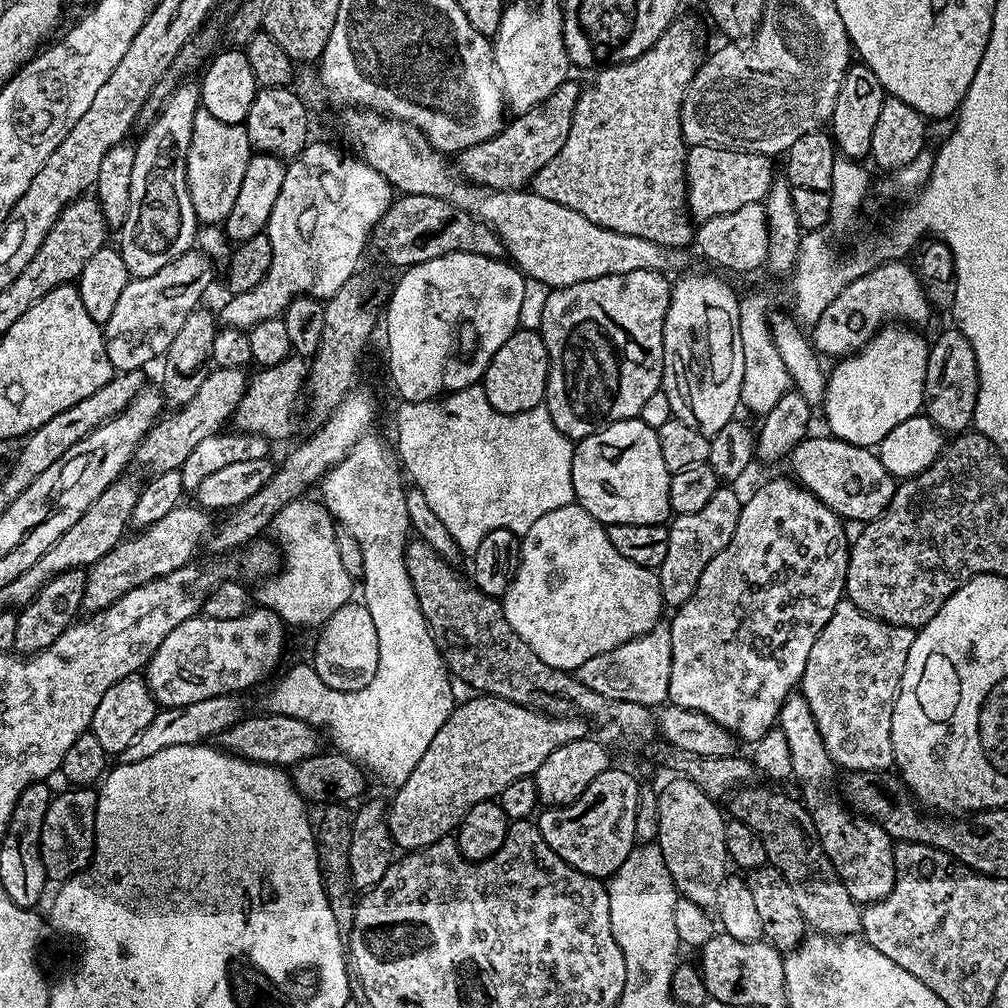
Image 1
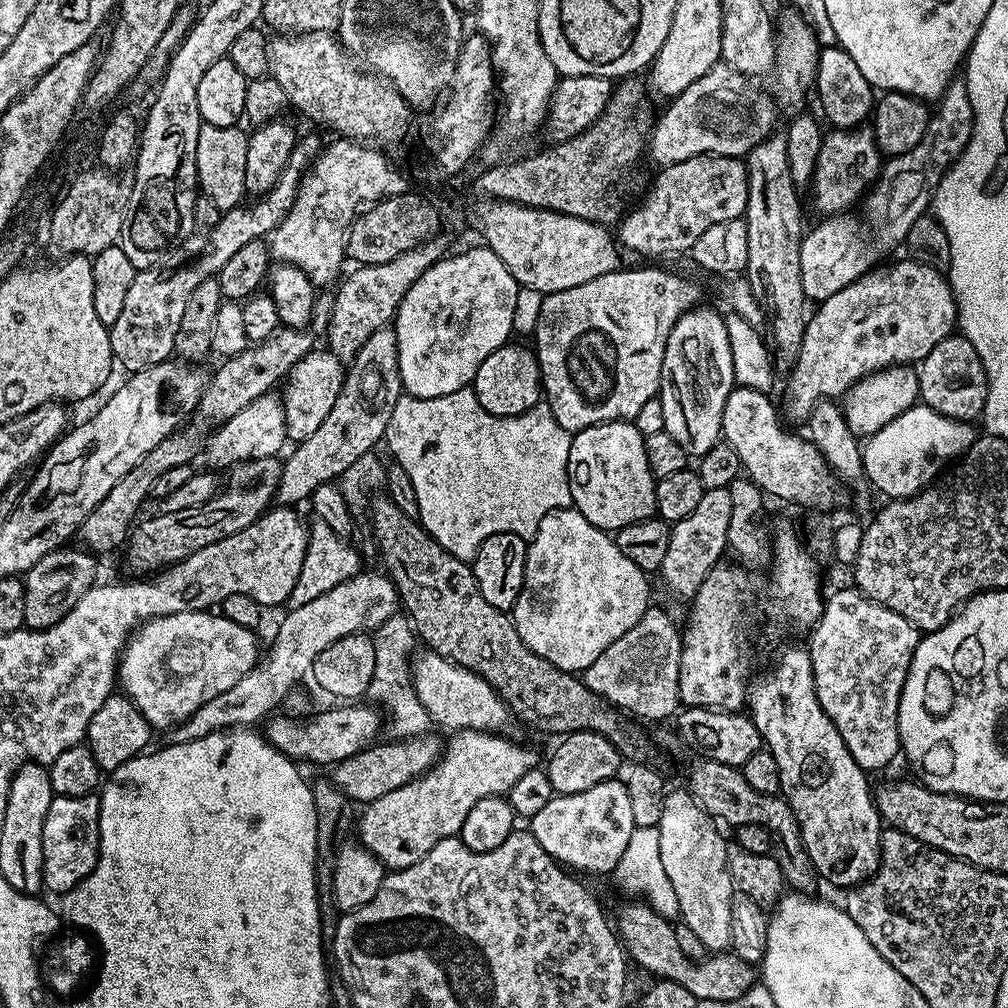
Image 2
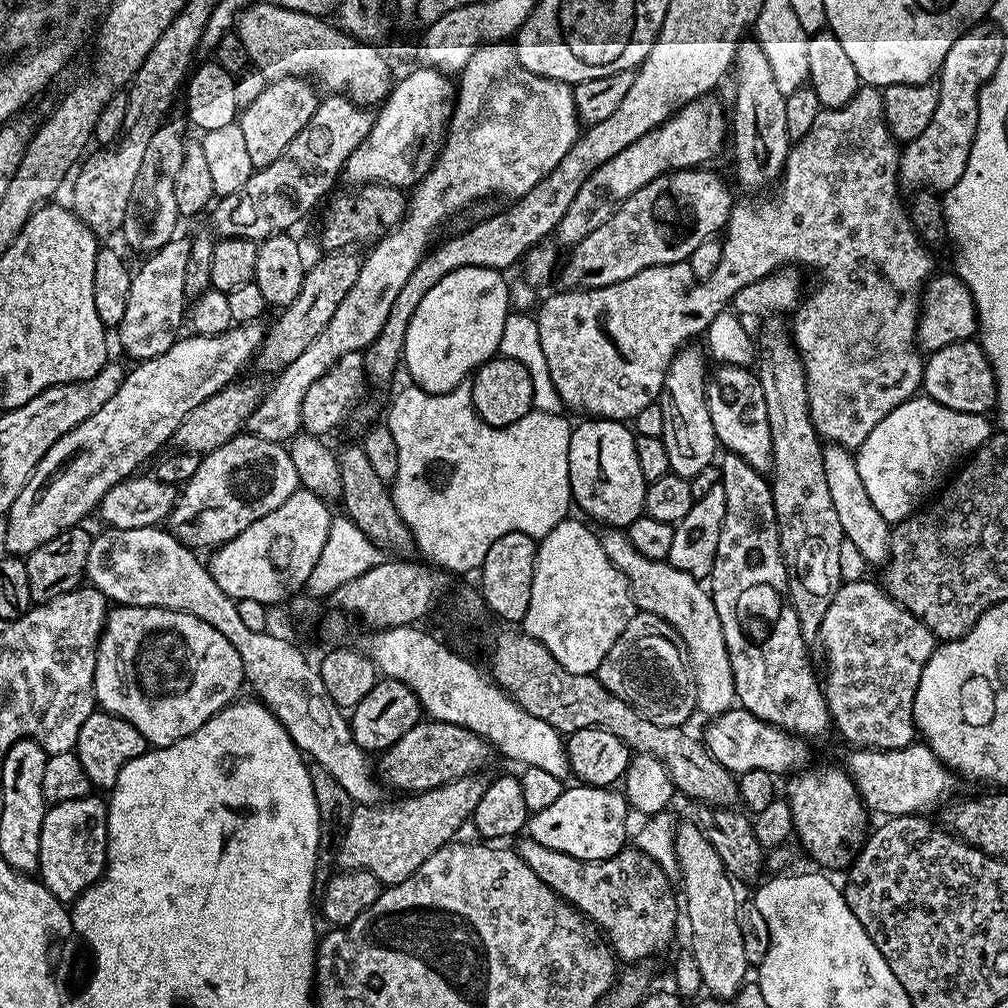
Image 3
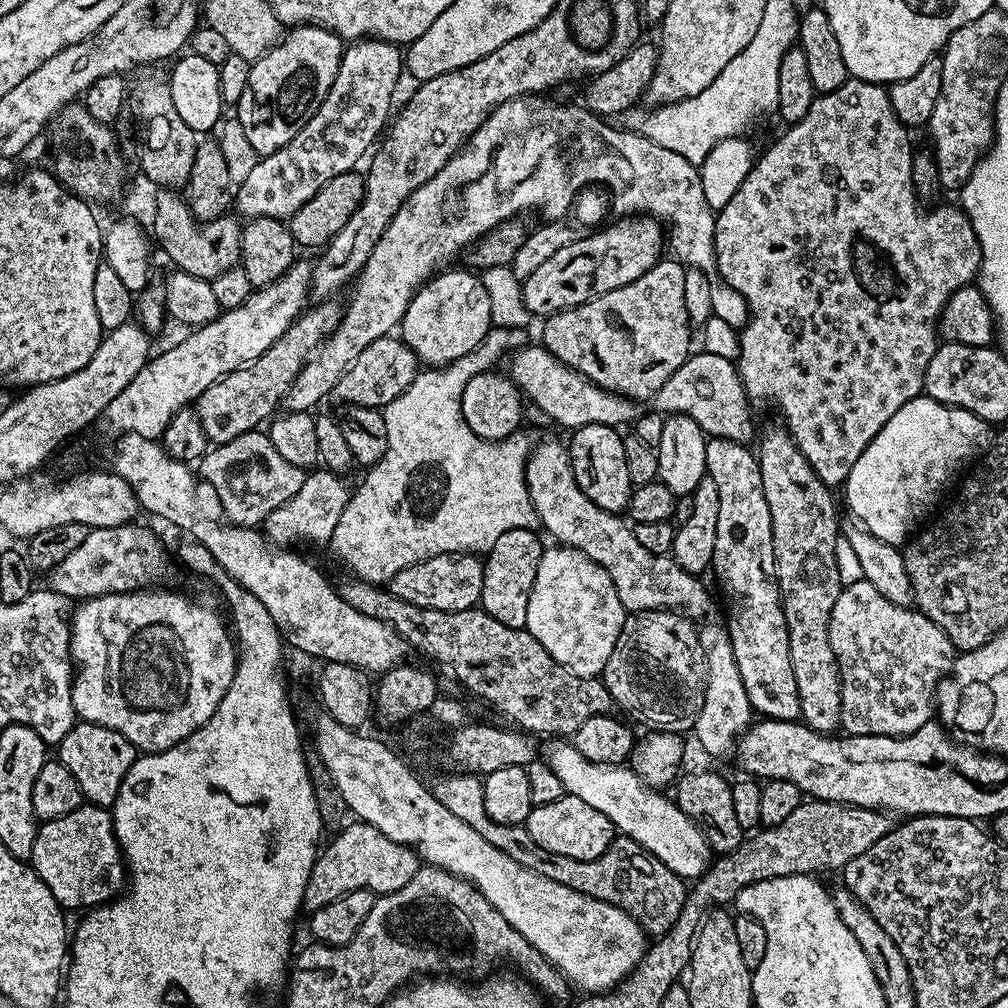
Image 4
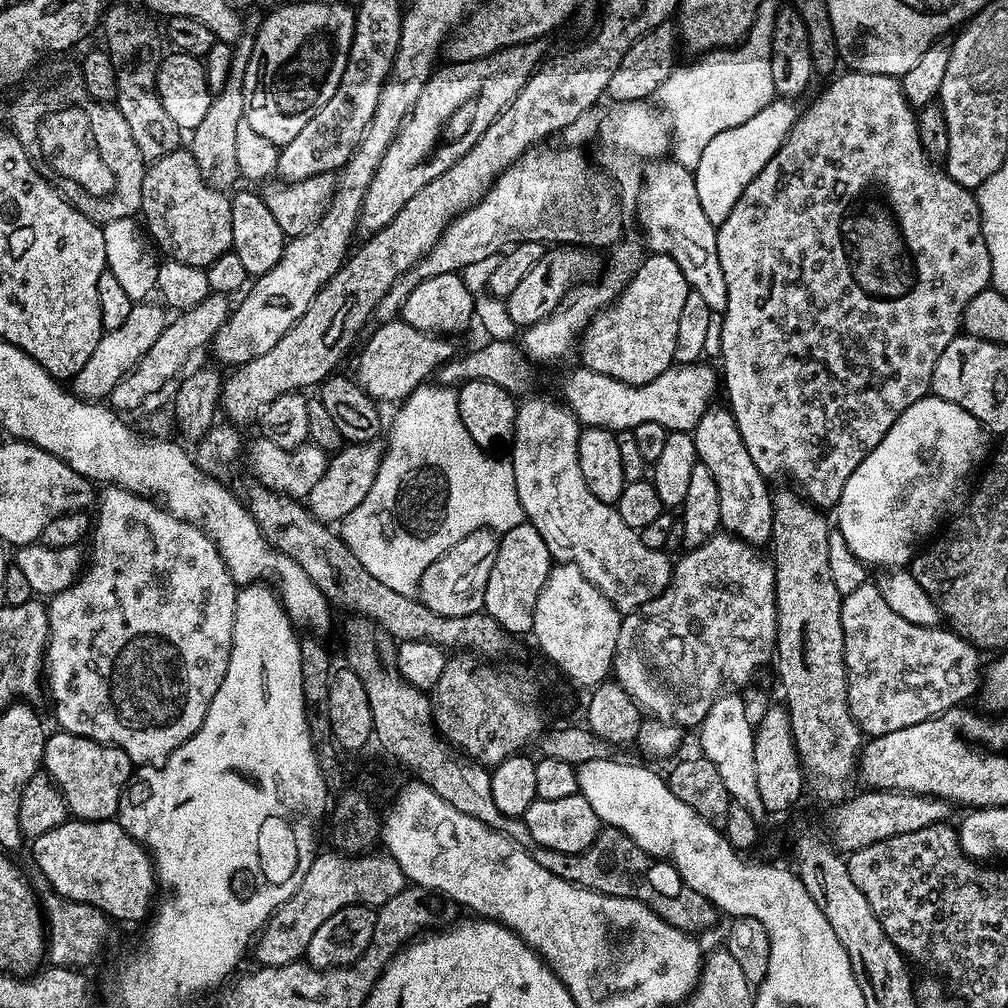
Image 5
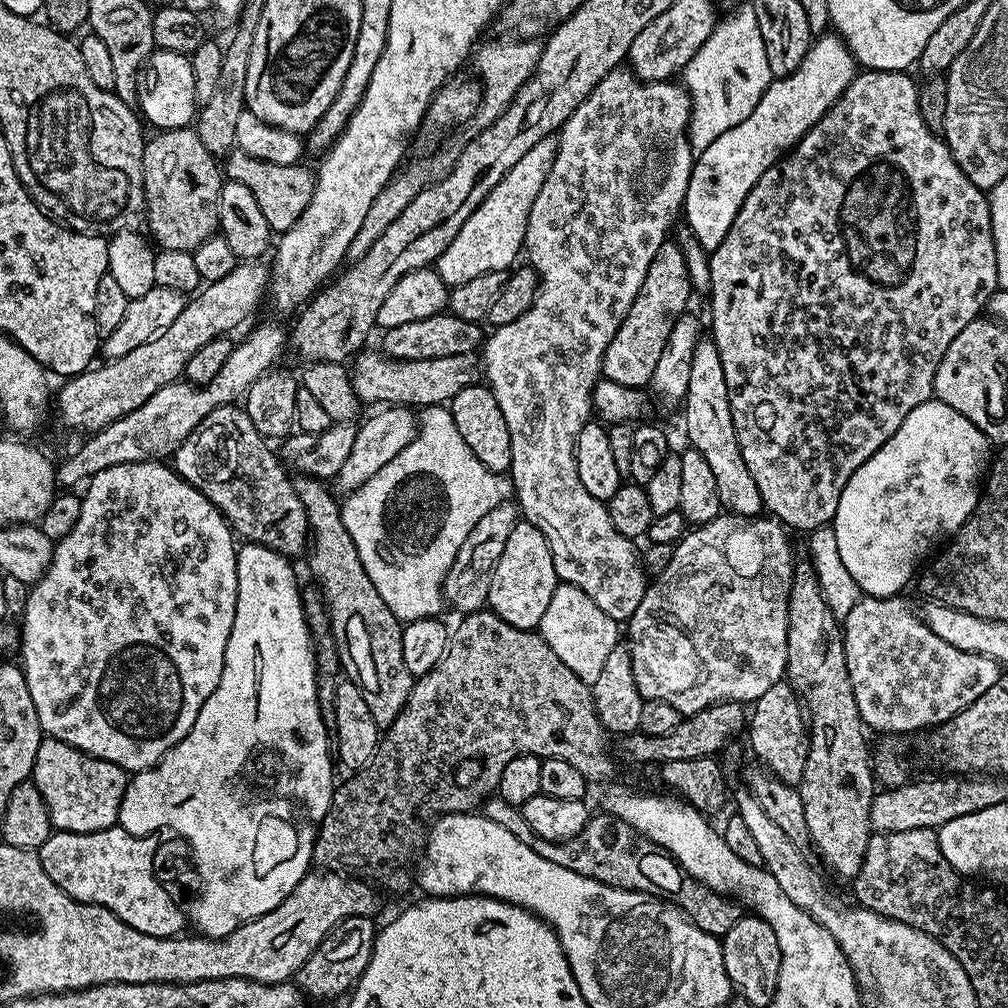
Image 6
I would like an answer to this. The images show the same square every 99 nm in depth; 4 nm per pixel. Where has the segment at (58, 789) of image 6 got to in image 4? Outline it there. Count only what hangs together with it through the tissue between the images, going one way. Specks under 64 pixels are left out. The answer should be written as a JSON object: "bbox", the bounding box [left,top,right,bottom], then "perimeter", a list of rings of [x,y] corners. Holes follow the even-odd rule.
{"bbox":[58,722,138,809],"perimeter":[[[77,722],[58,745],[58,758],[66,770],[74,774],[74,782],[78,782],[87,803],[111,809],[118,798],[120,783],[138,759],[138,749],[125,736],[118,734],[118,730],[110,730],[110,726]]]}

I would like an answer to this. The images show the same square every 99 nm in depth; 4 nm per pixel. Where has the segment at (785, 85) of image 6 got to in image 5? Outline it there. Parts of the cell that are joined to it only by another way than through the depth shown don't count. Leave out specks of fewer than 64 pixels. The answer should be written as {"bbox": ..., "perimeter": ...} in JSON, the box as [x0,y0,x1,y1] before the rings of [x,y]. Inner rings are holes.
{"bbox":[694,98,798,226],"perimeter":[[[774,98],[754,118],[742,122],[742,126],[734,126],[730,130],[722,130],[702,150],[702,158],[698,158],[698,166],[694,169],[698,188],[699,201],[702,202],[703,213],[712,224],[718,226],[730,218],[730,210],[742,198],[742,190],[750,186],[750,182],[774,158],[774,154],[784,144],[784,139],[796,125],[798,108],[788,98]]]}

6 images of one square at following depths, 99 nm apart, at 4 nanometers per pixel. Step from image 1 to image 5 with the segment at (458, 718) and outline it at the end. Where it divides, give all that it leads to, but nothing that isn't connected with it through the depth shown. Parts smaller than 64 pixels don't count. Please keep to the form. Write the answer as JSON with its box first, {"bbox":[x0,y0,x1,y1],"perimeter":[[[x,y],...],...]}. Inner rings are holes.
{"bbox":[254,851,406,968],"perimeter":[[[321,851],[313,856],[310,870],[306,870],[306,878],[302,878],[298,890],[294,890],[294,894],[282,902],[282,906],[272,913],[268,923],[260,929],[254,940],[257,965],[277,968],[283,964],[297,963],[307,953],[314,930],[318,930],[318,926],[322,926],[330,914],[351,904],[367,904],[373,910],[379,909],[381,904],[390,902],[390,898],[394,898],[394,894],[406,886],[404,872],[390,855],[331,851]]]}

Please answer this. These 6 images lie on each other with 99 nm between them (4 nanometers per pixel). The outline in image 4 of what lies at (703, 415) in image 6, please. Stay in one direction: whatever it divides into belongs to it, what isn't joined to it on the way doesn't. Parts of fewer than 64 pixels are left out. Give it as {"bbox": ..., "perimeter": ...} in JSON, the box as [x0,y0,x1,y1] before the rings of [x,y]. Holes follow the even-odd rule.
{"bbox":[706,438,800,720],"perimeter":[[[721,438],[709,439],[706,446],[706,475],[714,478],[714,486],[718,486],[718,535],[714,537],[711,571],[720,575],[720,584],[728,595],[729,620],[726,620],[726,627],[732,639],[734,662],[738,662],[738,674],[742,674],[742,686],[746,686],[746,698],[750,698],[753,709],[761,717],[794,720],[800,716],[800,699],[794,682],[794,666],[790,662],[784,603],[780,600],[780,583],[776,577],[770,506],[766,506],[766,494],[762,494],[760,461],[757,453],[750,449],[748,444]]]}

